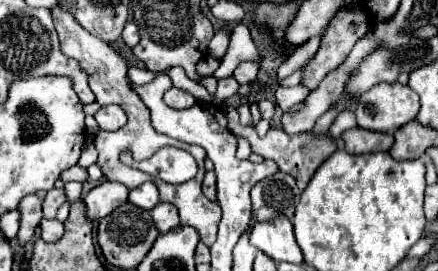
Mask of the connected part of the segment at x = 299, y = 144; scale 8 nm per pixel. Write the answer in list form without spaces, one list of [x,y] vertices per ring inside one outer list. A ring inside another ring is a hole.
[[[226,107],[226,117],[228,117],[228,127],[230,127],[230,131],[232,131],[236,137],[246,137],[246,139],[250,141],[254,153],[262,155],[264,159],[276,161],[276,165],[280,167],[280,171],[284,171],[284,173],[288,173],[288,175],[292,175],[292,177],[296,179],[300,191],[306,189],[308,181],[312,179],[312,175],[314,175],[316,169],[320,167],[320,163],[324,163],[324,161],[338,149],[336,141],[332,141],[332,137],[328,137],[328,133],[316,135],[314,131],[308,131],[308,133],[288,135],[288,133],[284,133],[282,129],[270,129],[270,131],[266,133],[266,137],[258,137],[256,131],[254,131],[254,127],[244,127],[244,125],[240,125],[234,107]]]

